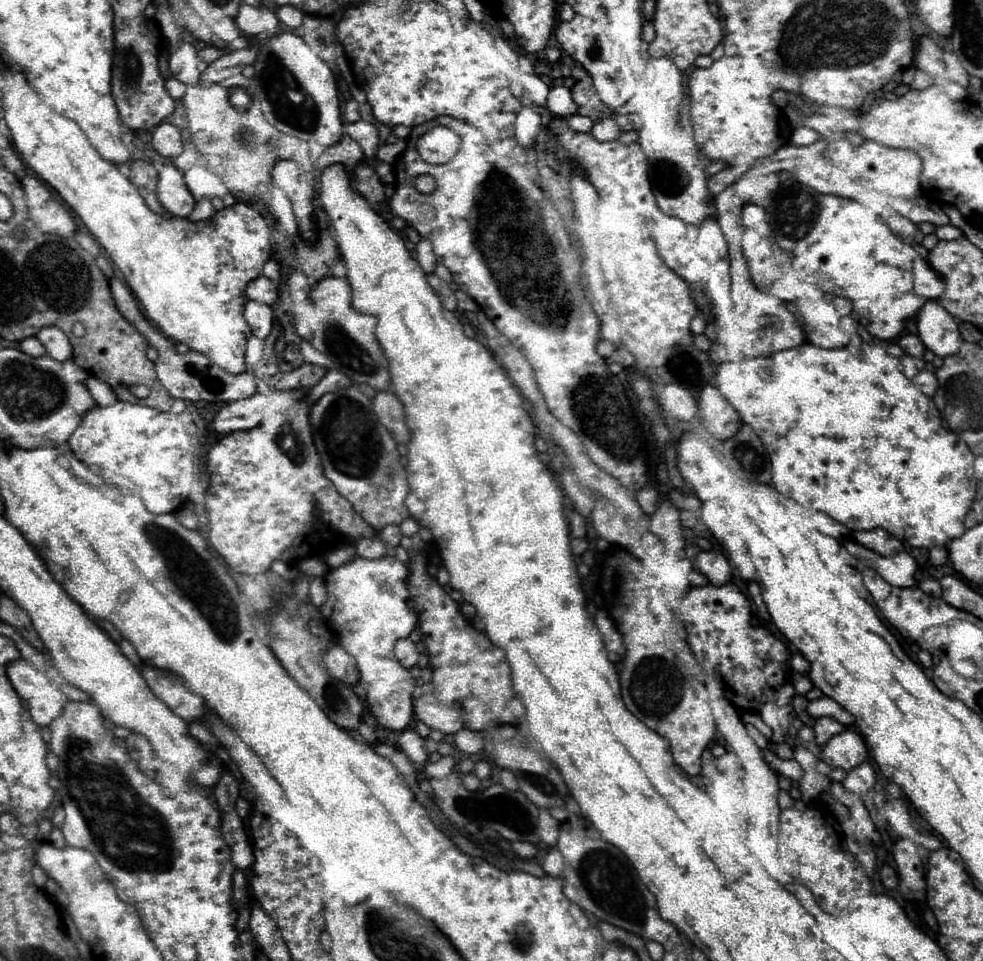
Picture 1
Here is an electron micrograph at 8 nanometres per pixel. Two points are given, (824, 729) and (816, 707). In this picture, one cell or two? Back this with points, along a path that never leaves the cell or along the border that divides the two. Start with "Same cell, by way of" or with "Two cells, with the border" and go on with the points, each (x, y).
Two cells, with the border (813, 721), (815, 719), (823, 717), (833, 718), (834, 720), (841, 722), (846, 728)

